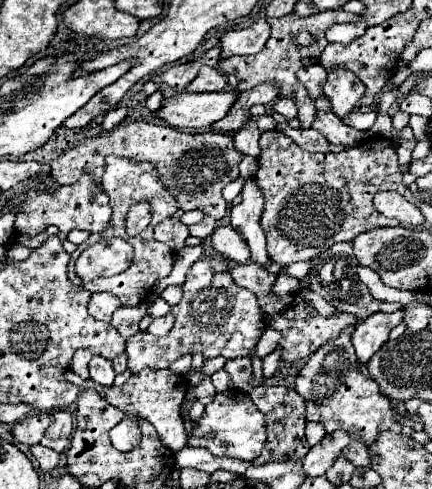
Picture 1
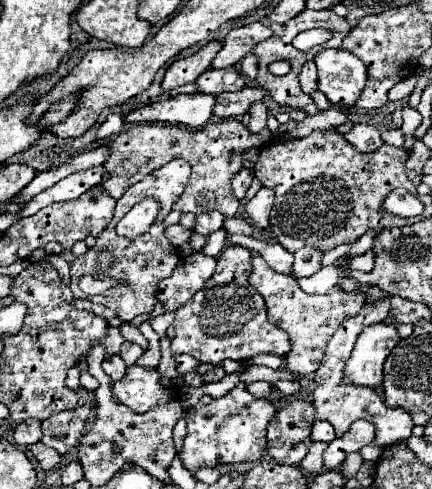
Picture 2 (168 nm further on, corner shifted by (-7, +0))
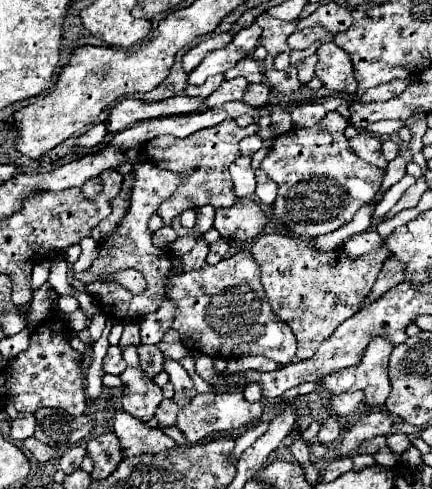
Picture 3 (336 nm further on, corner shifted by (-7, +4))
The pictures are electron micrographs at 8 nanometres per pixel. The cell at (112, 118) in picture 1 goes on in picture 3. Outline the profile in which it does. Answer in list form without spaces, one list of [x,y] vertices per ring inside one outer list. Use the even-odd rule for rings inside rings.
[[[98,123],[90,131],[86,131],[84,135],[78,135],[76,137],[76,145],[84,147],[84,149],[94,149],[94,147],[102,145],[102,141],[106,139],[106,135],[108,135],[106,123]]]

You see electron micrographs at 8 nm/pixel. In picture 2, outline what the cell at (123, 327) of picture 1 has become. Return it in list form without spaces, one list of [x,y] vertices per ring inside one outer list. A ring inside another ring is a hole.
[[[122,321],[120,333],[122,333],[122,337],[124,337],[126,341],[134,341],[134,343],[138,343],[142,349],[148,347],[148,341],[146,341],[146,337],[140,333],[140,329],[134,327],[134,325],[128,323],[128,321]]]

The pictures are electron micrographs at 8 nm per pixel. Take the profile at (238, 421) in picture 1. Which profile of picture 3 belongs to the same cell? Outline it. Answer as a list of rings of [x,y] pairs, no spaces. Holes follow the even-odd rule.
[[[228,389],[228,393],[198,393],[190,405],[182,407],[178,413],[176,427],[184,433],[190,445],[210,437],[210,435],[240,435],[246,427],[258,421],[262,415],[262,403],[248,403],[242,395],[242,389]]]

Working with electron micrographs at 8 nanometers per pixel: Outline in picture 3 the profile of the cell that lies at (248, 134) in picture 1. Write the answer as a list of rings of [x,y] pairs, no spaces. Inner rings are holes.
[[[250,83],[244,91],[242,101],[252,107],[262,107],[268,101],[268,93],[270,93],[270,87],[266,83]]]

